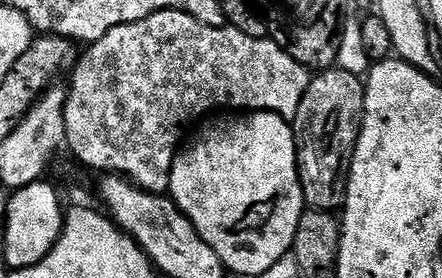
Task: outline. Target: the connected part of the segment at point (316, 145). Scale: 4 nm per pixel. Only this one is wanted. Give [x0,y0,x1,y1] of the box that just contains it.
[290,67,365,213]

